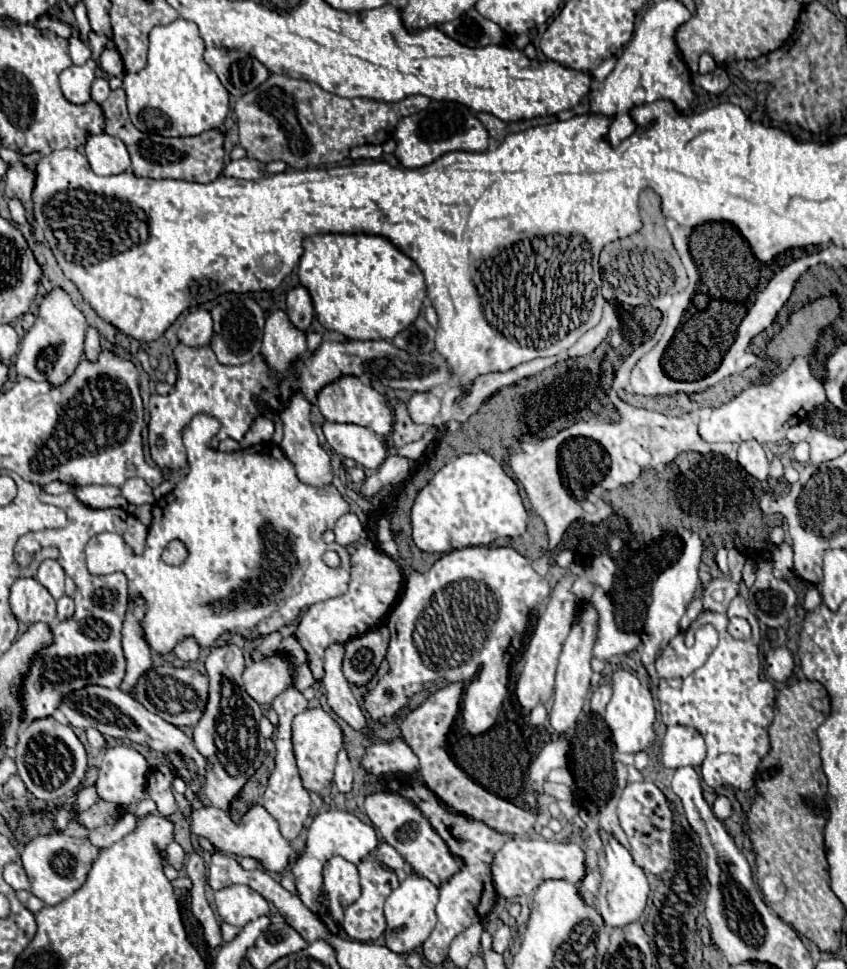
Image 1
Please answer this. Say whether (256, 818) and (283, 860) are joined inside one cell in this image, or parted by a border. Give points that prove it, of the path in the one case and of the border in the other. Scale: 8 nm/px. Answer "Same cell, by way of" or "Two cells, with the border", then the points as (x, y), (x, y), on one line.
Same cell, by way of (262, 840)

